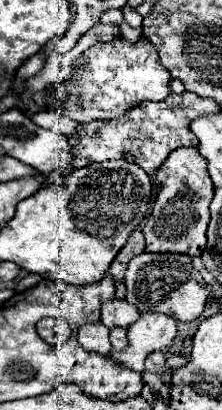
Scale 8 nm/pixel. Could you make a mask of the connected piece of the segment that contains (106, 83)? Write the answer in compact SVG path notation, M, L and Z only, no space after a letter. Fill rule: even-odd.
M118 36L112 42L98 42L86 50L88 64L78 68L78 78L68 82L70 98L60 108L68 118L76 122L92 120L112 120L126 114L132 106L154 100L160 102L170 96L170 72L160 64L160 56L152 42L140 38L130 44L126 38Z

